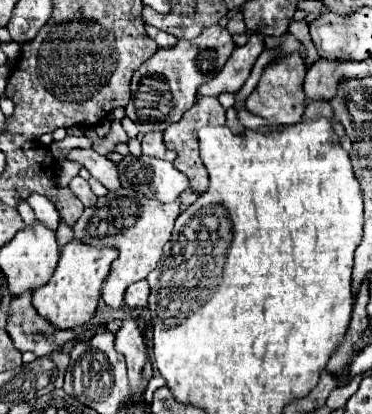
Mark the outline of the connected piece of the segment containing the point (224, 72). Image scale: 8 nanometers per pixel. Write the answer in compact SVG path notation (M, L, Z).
M259 31L251 33L251 39L243 47L235 47L229 63L225 63L217 77L197 89L197 97L219 97L221 93L237 93L247 81L251 67L261 55L263 47L263 35Z

